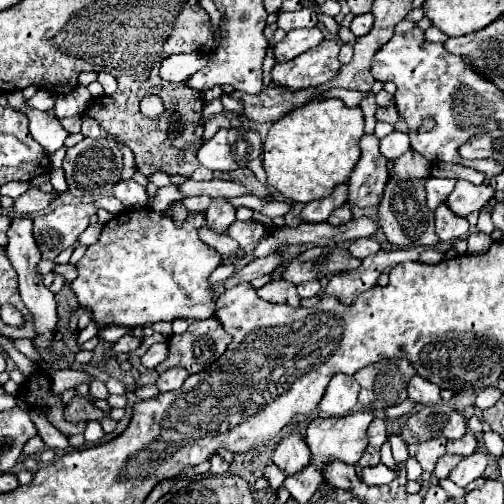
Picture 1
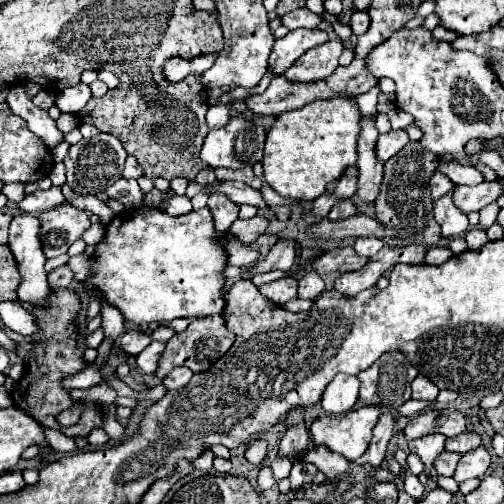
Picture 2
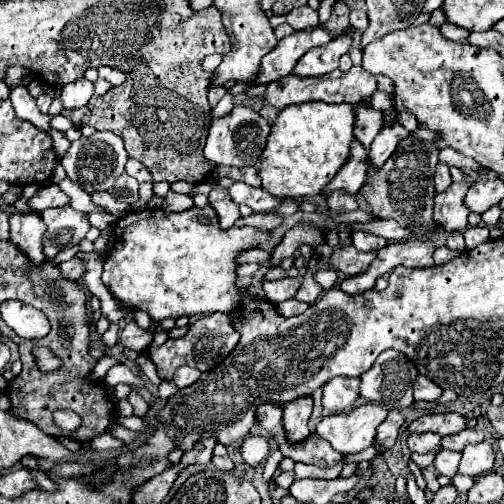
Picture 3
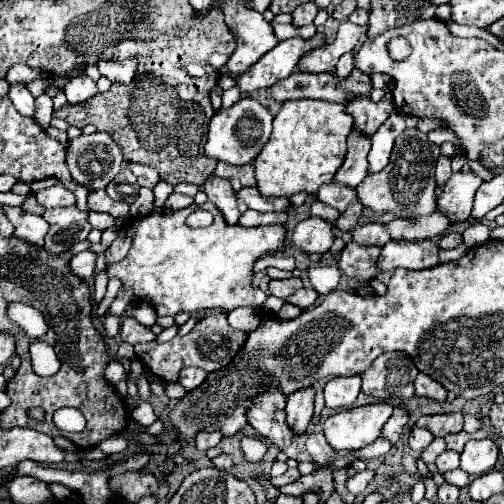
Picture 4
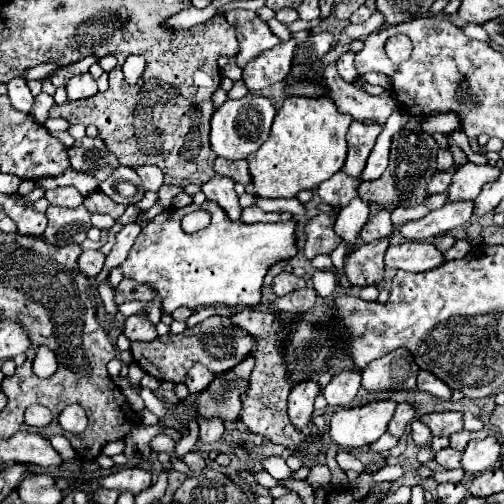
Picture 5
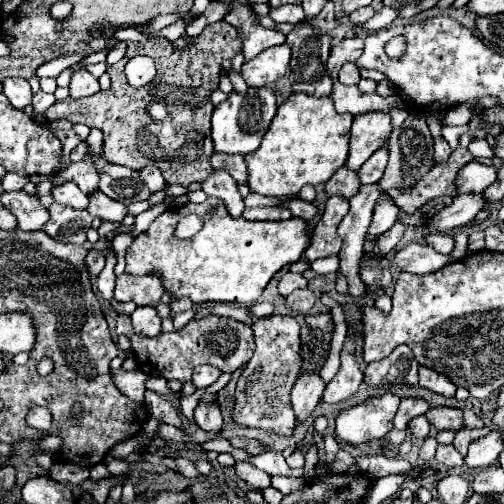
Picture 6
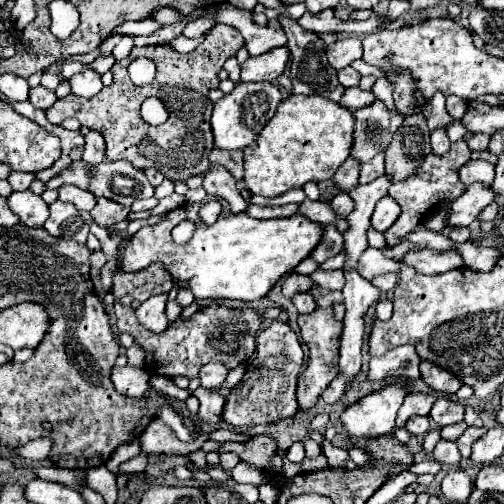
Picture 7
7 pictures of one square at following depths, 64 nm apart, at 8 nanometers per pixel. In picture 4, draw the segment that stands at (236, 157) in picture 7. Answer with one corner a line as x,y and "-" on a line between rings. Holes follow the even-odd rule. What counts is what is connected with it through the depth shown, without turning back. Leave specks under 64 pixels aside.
218,162
214,174
224,174
224,178
238,178
242,182
242,186
254,186
254,180
256,180
254,168
250,164
232,166
232,164
226,164
226,162

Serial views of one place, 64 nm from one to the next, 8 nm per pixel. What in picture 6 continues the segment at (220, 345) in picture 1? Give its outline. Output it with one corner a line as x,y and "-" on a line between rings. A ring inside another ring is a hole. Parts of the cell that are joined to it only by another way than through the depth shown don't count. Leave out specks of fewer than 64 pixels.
128,314
116,316
116,332
126,334
132,342
132,350
138,356
138,366
148,376
162,376
166,380
182,380
188,382
192,378
192,370
202,364
216,364
222,372
234,372
242,364
246,364
254,354
254,334
250,324
238,322
234,318
224,316
202,316
198,320
190,320
184,328
160,334
156,338
134,334
132,320

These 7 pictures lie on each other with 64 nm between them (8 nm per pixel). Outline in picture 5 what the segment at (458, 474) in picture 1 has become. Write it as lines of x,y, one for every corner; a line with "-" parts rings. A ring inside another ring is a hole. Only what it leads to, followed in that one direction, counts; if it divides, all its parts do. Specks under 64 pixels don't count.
488,436
484,440
472,440
462,456
462,468
468,474
480,474
484,470
494,468
500,456
500,442
496,436

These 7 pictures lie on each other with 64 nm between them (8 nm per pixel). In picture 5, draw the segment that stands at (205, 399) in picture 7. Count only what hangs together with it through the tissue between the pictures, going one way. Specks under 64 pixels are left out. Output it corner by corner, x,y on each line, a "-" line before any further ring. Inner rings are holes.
196,414
196,422
200,426
200,440
202,442
214,442
218,436
224,432
224,424
220,418
204,418
200,414

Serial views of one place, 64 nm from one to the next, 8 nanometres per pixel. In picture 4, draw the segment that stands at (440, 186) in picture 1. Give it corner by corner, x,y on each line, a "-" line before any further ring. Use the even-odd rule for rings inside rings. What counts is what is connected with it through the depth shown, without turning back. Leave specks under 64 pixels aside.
442,156
438,158
438,166
436,166
436,180
438,180
438,186
442,186
444,182
448,182
448,176
452,176
452,170
450,170
450,156

